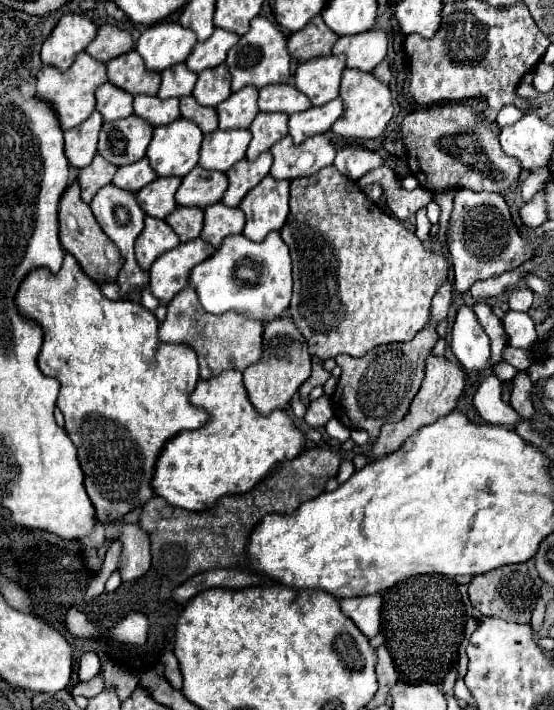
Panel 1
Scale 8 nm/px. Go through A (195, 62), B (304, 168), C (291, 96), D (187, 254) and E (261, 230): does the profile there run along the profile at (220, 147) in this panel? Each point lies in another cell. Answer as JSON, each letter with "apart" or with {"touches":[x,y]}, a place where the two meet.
{"A":"apart","B":"apart","C":"apart","D":"apart","E":"apart"}

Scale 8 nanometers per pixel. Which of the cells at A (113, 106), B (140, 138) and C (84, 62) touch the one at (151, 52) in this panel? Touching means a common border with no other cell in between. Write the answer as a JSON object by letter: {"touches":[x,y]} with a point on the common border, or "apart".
{"A":"apart","B":"apart","C":"apart"}

